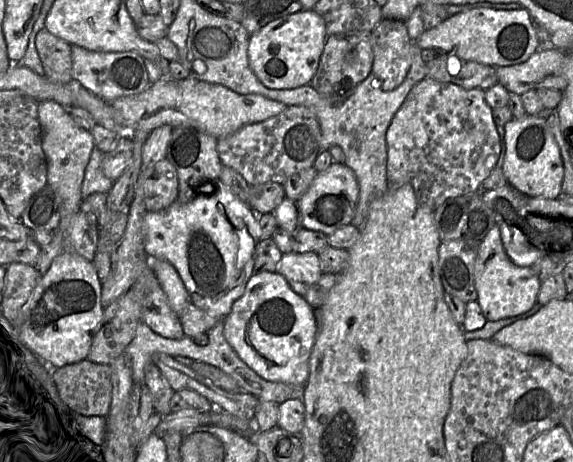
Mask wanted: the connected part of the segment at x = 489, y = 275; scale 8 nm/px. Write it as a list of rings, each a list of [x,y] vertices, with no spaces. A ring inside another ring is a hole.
[[[497,225],[479,243],[474,276],[477,302],[487,321],[522,315],[537,303],[541,282],[531,267],[518,267],[510,260],[504,250],[500,228]]]

